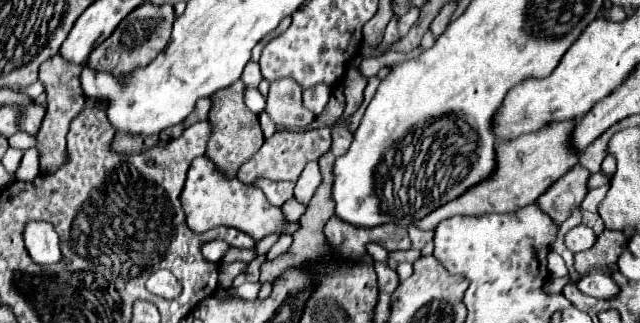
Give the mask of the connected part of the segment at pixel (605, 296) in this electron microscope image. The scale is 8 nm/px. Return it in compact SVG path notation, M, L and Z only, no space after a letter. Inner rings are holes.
M585 276L577 282L579 290L593 296L593 298L601 298L601 300L611 300L619 294L619 286L613 282L611 276Z

